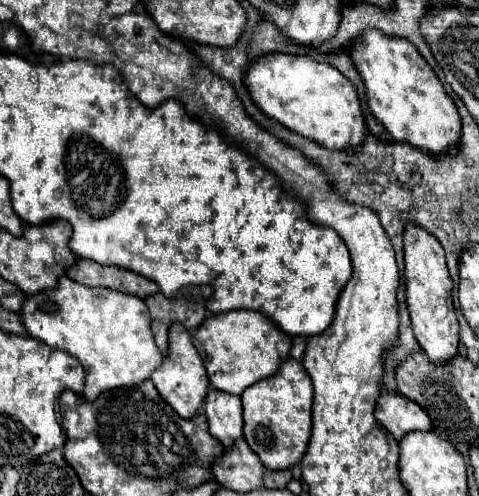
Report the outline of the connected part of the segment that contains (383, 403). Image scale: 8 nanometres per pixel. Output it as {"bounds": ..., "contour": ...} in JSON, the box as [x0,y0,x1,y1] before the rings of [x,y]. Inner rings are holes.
{"bounds":[375,390,433,440],"contour":[[[383,390],[383,396],[377,402],[375,418],[397,440],[401,440],[403,436],[407,436],[409,432],[415,432],[415,430],[421,430],[421,432],[433,430],[433,424],[431,424],[427,412],[419,404],[403,398],[401,394],[393,394],[387,390]]]}

